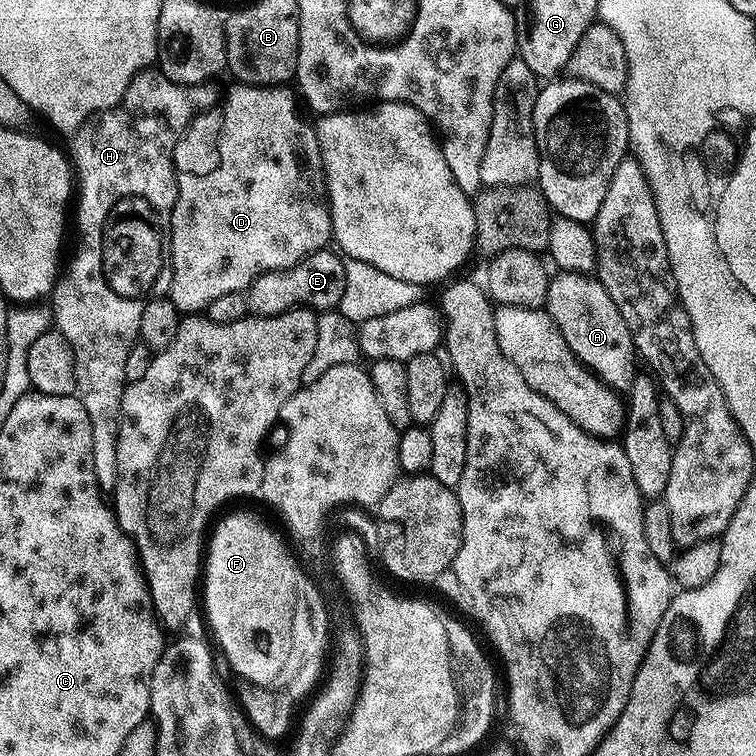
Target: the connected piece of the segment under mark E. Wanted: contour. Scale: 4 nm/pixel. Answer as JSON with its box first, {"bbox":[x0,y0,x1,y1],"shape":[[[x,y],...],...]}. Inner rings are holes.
{"bbox":[246,250,346,316],"shape":[[[332,250],[315,252],[294,266],[270,270],[254,278],[254,282],[246,289],[248,311],[254,316],[273,316],[291,308],[310,308],[323,314],[327,308],[339,309],[342,290],[346,290],[344,260]]]}

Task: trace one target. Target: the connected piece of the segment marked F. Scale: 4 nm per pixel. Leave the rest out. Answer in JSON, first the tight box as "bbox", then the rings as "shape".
{"bbox":[202,510,291,686],"shape":[[[240,510],[240,512],[232,512],[229,514],[228,517],[225,518],[225,520],[217,519],[215,521],[214,527],[211,529],[210,532],[210,539],[207,541],[206,544],[206,555],[203,557],[202,560],[202,608],[204,604],[204,616],[206,619],[208,619],[208,624],[210,627],[212,627],[212,636],[211,639],[214,641],[216,639],[215,647],[218,649],[220,647],[220,652],[222,655],[224,655],[224,660],[226,663],[229,664],[230,667],[233,668],[234,671],[237,672],[238,675],[241,676],[241,681],[247,682],[249,685],[261,685],[261,686],[272,686],[277,683],[276,681],[276,668],[282,667],[282,662],[284,660],[284,652],[283,652],[283,641],[285,638],[287,638],[290,634],[290,609],[291,609],[291,585],[288,582],[288,567],[286,566],[286,561],[284,560],[284,557],[279,554],[278,552],[274,551],[272,546],[269,545],[268,539],[266,538],[266,534],[263,533],[262,529],[260,529],[260,524],[255,524],[252,519],[248,516],[247,511]]]}

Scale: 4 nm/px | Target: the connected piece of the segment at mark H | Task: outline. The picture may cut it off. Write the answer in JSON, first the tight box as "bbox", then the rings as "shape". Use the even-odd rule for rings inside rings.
{"bbox":[50,70,218,494],"shape":[[[158,70],[142,71],[132,79],[130,86],[126,90],[126,94],[120,99],[120,103],[117,104],[115,108],[111,108],[108,112],[101,112],[100,115],[93,116],[90,120],[85,120],[84,125],[76,131],[70,140],[70,143],[72,143],[72,148],[70,147],[70,159],[75,175],[78,177],[78,195],[74,200],[76,249],[73,250],[72,257],[70,257],[69,260],[67,257],[66,267],[63,269],[62,275],[57,279],[56,285],[52,287],[50,293],[50,307],[55,331],[60,332],[62,338],[66,338],[66,342],[70,342],[70,350],[74,350],[74,374],[76,375],[75,395],[80,398],[82,406],[86,408],[87,417],[90,418],[90,431],[93,439],[94,474],[96,475],[96,481],[98,482],[100,491],[104,494],[112,494],[116,491],[116,479],[118,478],[118,438],[116,435],[118,434],[118,426],[120,425],[122,394],[128,384],[125,375],[126,356],[130,354],[131,348],[138,342],[138,337],[140,335],[140,319],[142,318],[142,310],[144,309],[144,305],[139,299],[120,297],[104,280],[101,239],[103,238],[105,217],[114,204],[124,196],[137,196],[138,198],[145,199],[146,202],[152,204],[157,213],[171,213],[174,202],[176,201],[176,195],[178,194],[178,173],[175,168],[175,162],[172,161],[172,151],[174,150],[175,143],[178,142],[179,135],[182,134],[185,126],[187,126],[195,116],[199,115],[200,112],[217,107],[218,96],[216,100],[216,86],[217,85],[212,82],[206,84],[175,84],[167,80]]]}

